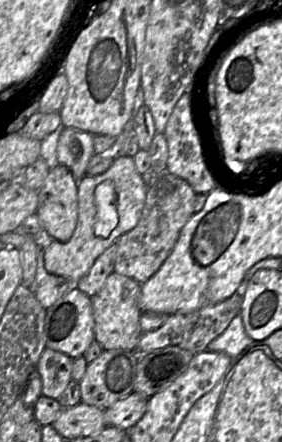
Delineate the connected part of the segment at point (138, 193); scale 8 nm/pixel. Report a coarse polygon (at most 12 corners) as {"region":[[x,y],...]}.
{"region":[[117,154],[78,180],[78,219],[44,249],[72,285],[137,225],[148,178]]}

